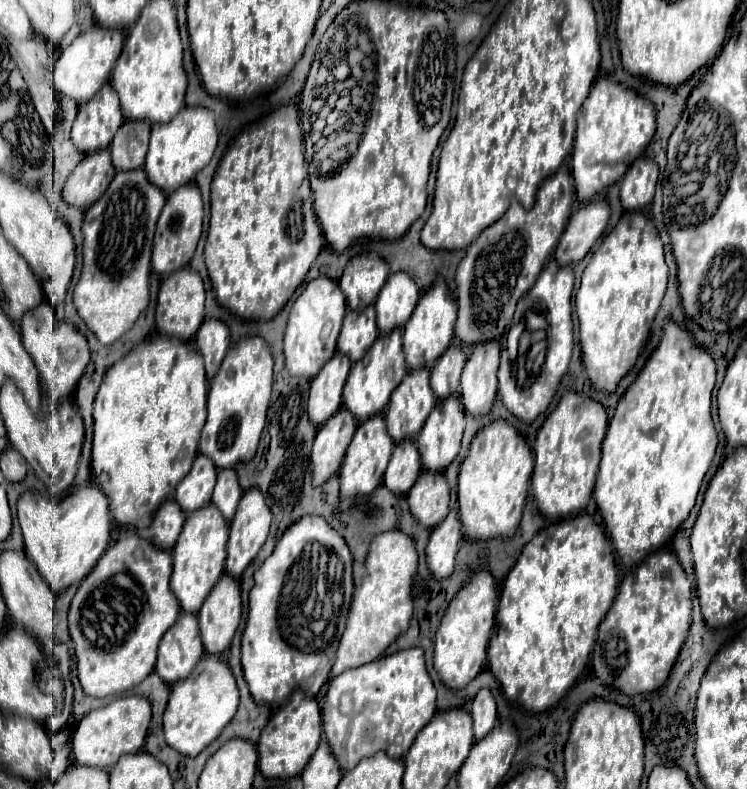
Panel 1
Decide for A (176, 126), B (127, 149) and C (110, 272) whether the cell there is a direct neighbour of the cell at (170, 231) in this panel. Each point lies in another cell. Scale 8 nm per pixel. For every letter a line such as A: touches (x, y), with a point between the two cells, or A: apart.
A: touches (179, 186)
B: apart
C: touches (154, 235)

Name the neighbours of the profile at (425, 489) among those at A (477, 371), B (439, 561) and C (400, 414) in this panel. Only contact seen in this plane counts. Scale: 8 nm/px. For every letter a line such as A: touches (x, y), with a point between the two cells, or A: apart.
A: apart
B: touches (441, 520)
C: apart

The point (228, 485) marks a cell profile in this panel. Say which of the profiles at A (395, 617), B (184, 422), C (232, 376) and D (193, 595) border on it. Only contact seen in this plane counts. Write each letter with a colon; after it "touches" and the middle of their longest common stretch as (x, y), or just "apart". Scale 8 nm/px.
A: apart
B: apart
C: touches (226, 467)
D: touches (220, 512)

